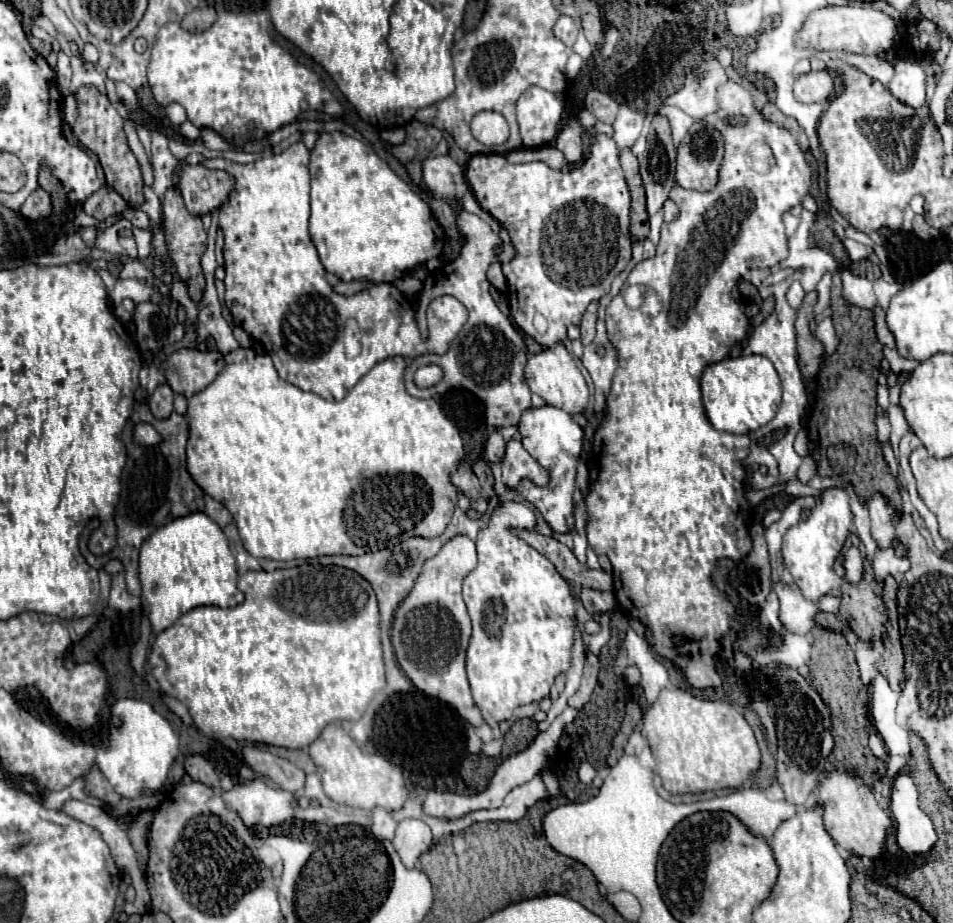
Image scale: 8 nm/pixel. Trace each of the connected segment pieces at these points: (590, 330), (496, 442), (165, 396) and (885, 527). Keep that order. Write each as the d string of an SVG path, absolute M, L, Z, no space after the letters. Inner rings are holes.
M593 301L593 303L587 307L585 315L583 315L583 321L581 321L581 341L583 341L583 345L589 345L589 343L593 341L593 337L595 337L597 307L599 307L599 303Z
M491 431L485 445L485 459L491 463L501 463L503 455L505 455L505 441L497 431Z
M167 383L159 385L151 395L149 407L157 419L167 419L173 413L173 391Z
M883 493L873 495L869 499L869 513L871 513L871 533L877 541L879 547L887 547L891 545L891 541L895 539L895 525L899 523L899 515L897 511L893 511L893 507L889 507L891 503Z

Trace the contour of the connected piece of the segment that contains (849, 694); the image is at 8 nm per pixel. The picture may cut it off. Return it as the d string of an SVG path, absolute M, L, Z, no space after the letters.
M815 625L811 633L813 633L813 651L811 651L811 663L809 663L811 685L815 687L815 691L821 695L821 699L831 711L831 733L835 739L829 761L835 767L845 767L847 771L861 775L861 779L865 779L865 783L869 783L871 787L885 773L885 763L877 759L867 747L867 735L869 735L867 733L869 719L865 709L867 693L859 679L855 653L843 633L837 633L819 625Z

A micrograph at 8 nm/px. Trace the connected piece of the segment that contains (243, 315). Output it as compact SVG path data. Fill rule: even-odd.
M295 143L279 155L271 155L249 165L239 165L227 159L203 159L203 165L207 169L229 171L229 175L237 179L227 205L219 211L219 225L225 235L225 305L229 307L235 325L243 327L253 339L263 343L283 381L323 399L331 395L331 399L341 401L349 389L381 359L393 355L419 357L425 353L447 353L425 349L425 341L421 339L415 323L415 311L394 284L372 284L353 297L345 297L335 293L325 281L325 269L309 237L309 149L303 143ZM349 317L355 317L361 327L361 351L357 357L347 357L343 347L341 333Z

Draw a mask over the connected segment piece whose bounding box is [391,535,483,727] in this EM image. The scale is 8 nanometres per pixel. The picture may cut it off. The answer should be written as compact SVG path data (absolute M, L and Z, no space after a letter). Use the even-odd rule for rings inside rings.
M459 535L447 541L441 551L425 563L421 577L399 605L391 637L397 661L413 685L419 691L453 705L467 723L479 727L483 725L483 717L471 697L465 675L465 651L471 637L471 619L461 597L461 583L475 565L477 551L471 539Z

